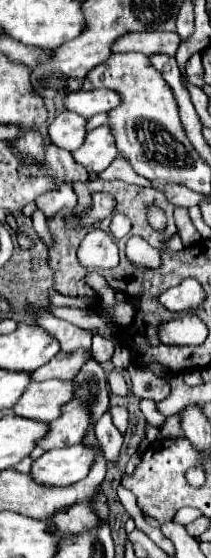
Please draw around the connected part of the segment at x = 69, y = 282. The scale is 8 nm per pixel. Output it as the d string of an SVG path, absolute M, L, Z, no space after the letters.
M47 218L49 232L53 236L53 246L47 246L49 250L49 266L55 272L53 288L71 298L85 298L87 302L97 302L99 294L87 286L85 276L89 272L99 272L97 268L83 268L77 260L77 248L81 244L81 234L65 232L61 230L59 218Z

